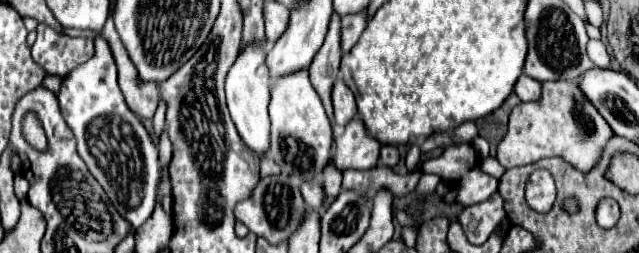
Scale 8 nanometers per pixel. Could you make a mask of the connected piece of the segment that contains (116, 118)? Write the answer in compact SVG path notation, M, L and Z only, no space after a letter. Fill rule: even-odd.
M96 38L96 54L64 77L57 98L62 116L76 136L78 154L90 174L104 188L120 216L132 226L142 226L156 206L156 184L160 180L158 148L138 116L126 106L116 82L112 52L102 38Z

